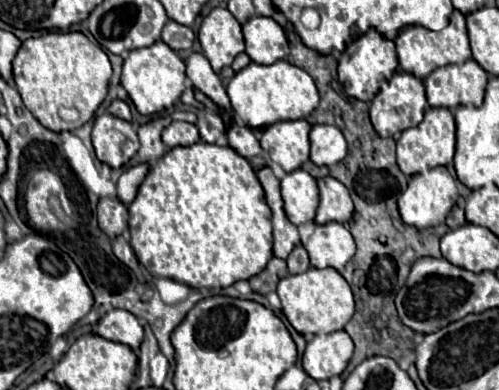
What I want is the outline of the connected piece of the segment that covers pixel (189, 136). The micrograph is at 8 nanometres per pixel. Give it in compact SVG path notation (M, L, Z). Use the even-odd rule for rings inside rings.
M171 122L163 130L163 142L173 148L173 146L189 146L201 140L201 134L195 124L189 122Z

